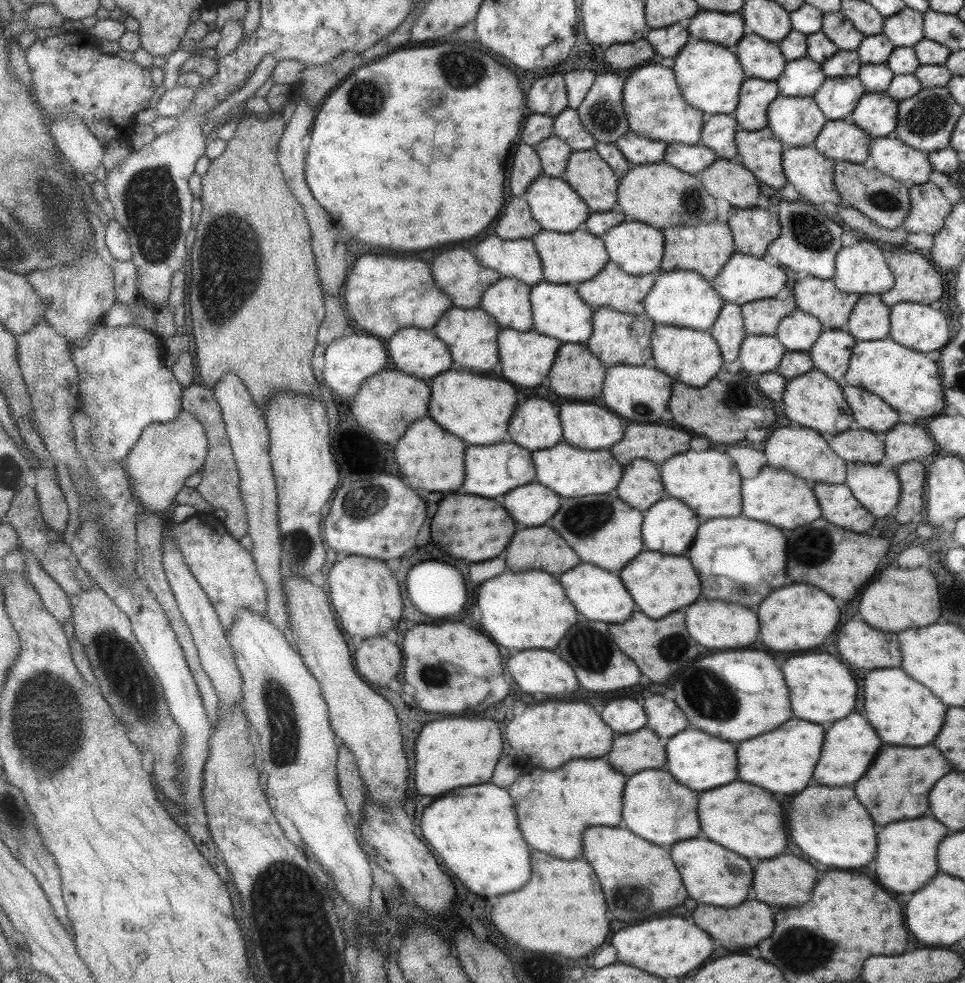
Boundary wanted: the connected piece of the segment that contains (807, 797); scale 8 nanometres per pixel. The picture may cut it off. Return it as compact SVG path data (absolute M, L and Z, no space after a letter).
M807 786L787 804L789 836L799 850L831 868L859 868L875 856L875 824L847 786Z

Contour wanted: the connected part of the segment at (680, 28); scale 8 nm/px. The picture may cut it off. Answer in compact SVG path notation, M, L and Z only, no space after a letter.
M685 18L685 20L679 20L677 24L657 28L657 30L649 30L645 40L651 44L659 56L675 58L689 38L689 32L687 32L687 24L689 23L690 20Z

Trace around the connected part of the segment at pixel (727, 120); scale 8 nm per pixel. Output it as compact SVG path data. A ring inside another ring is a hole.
M713 114L703 122L699 143L713 150L716 159L730 161L737 156L736 129L737 122L733 115Z

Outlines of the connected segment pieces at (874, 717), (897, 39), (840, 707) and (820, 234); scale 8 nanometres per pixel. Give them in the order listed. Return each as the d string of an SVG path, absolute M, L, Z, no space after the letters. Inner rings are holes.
M901 668L871 670L863 682L865 716L883 742L897 746L925 746L933 742L943 726L947 708L925 686L911 680Z
M903 8L884 18L882 33L891 41L893 46L915 46L923 37L923 13L911 8Z
M801 654L791 656L781 664L781 672L785 678L785 684L789 688L789 700L791 700L791 712L801 718L815 724L823 722L835 722L845 718L853 710L857 684L849 668L845 668L835 656L831 654Z
M797 201L773 202L772 208L778 216L780 234L767 247L767 254L781 267L796 272L806 272L815 278L831 279L834 275L835 255L841 248L842 229L833 219L821 214L812 203Z

